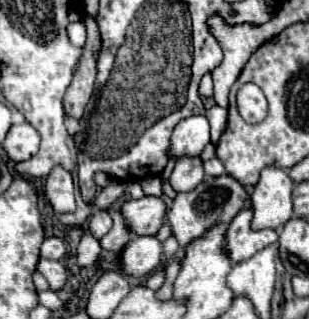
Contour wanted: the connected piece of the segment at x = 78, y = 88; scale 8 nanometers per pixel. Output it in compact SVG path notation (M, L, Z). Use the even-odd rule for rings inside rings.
M86 16L84 22L86 22L86 28L88 28L88 38L86 38L82 60L78 64L74 80L72 80L72 84L70 84L70 88L66 90L66 96L64 96L66 114L76 118L76 120L80 120L84 116L84 108L94 94L96 62L98 62L98 54L100 54L100 32L98 32L96 20Z

